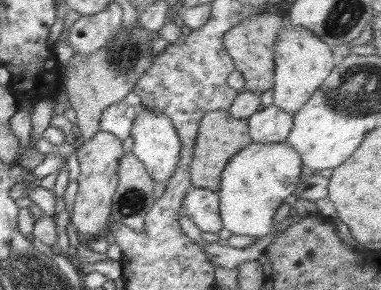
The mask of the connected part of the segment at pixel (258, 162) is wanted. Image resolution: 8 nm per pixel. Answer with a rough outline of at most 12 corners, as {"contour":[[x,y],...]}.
{"contour":[[252,141],[221,172],[219,211],[232,235],[270,235],[296,193],[301,156]]}

